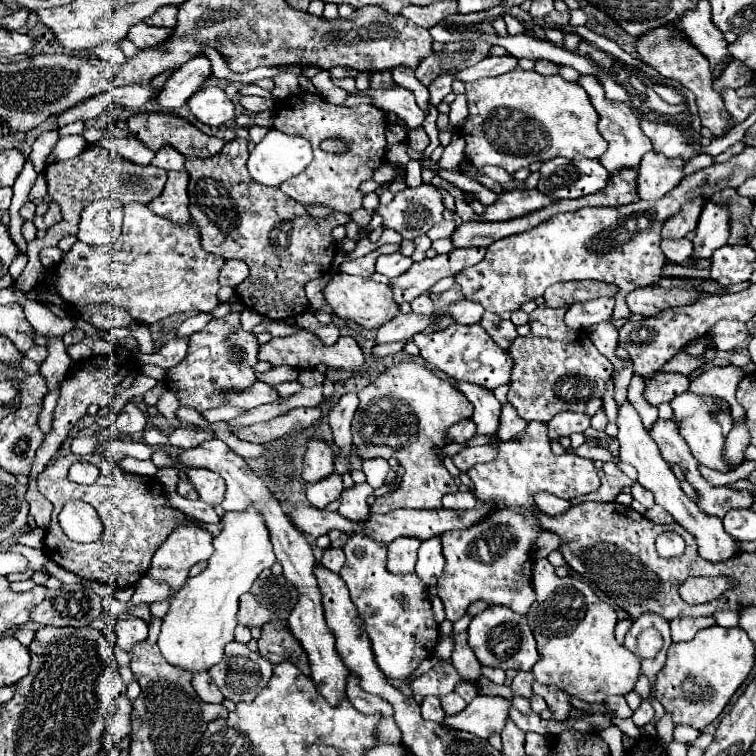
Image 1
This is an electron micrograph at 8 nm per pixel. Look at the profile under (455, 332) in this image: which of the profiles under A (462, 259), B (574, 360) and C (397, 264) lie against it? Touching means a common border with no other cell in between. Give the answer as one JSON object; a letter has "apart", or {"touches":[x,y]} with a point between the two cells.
{"A":"apart","B":{"touches":[511,367]},"C":"apart"}

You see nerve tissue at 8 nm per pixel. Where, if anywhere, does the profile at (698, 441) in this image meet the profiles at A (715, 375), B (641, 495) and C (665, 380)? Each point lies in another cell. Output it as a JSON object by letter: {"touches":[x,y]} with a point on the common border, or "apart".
{"A":{"touches":[709,394]},"B":"apart","C":{"touches":[678,394]}}

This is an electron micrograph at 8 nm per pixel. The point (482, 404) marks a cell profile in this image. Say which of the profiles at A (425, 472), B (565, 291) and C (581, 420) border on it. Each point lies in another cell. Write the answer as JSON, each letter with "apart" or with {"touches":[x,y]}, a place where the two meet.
{"A":{"touches":[468,400]},"B":"apart","C":"apart"}

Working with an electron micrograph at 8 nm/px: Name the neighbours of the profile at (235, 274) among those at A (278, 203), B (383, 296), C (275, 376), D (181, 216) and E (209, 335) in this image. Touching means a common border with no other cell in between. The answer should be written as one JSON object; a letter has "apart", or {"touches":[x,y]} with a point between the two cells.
{"A":{"touches":[242,261]},"B":"apart","C":"apart","D":"apart","E":"apart"}

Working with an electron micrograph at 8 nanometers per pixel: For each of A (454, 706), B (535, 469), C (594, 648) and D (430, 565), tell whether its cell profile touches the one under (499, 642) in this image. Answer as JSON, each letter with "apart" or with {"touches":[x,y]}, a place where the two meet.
{"A":"apart","B":{"touches":[508,607]},"C":{"touches":[534,639]},"D":"apart"}

